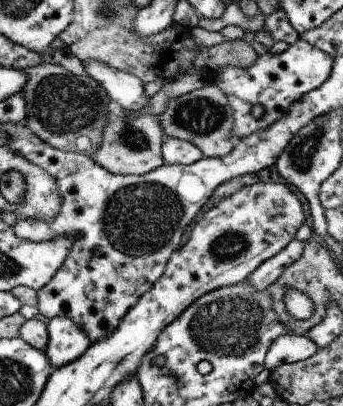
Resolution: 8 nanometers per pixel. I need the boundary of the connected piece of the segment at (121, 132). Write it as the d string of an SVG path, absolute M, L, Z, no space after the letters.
M110 112L105 119L99 148L90 156L93 162L116 175L144 175L165 165L161 154L164 134L154 117L150 114L128 116L126 112L116 116Z

